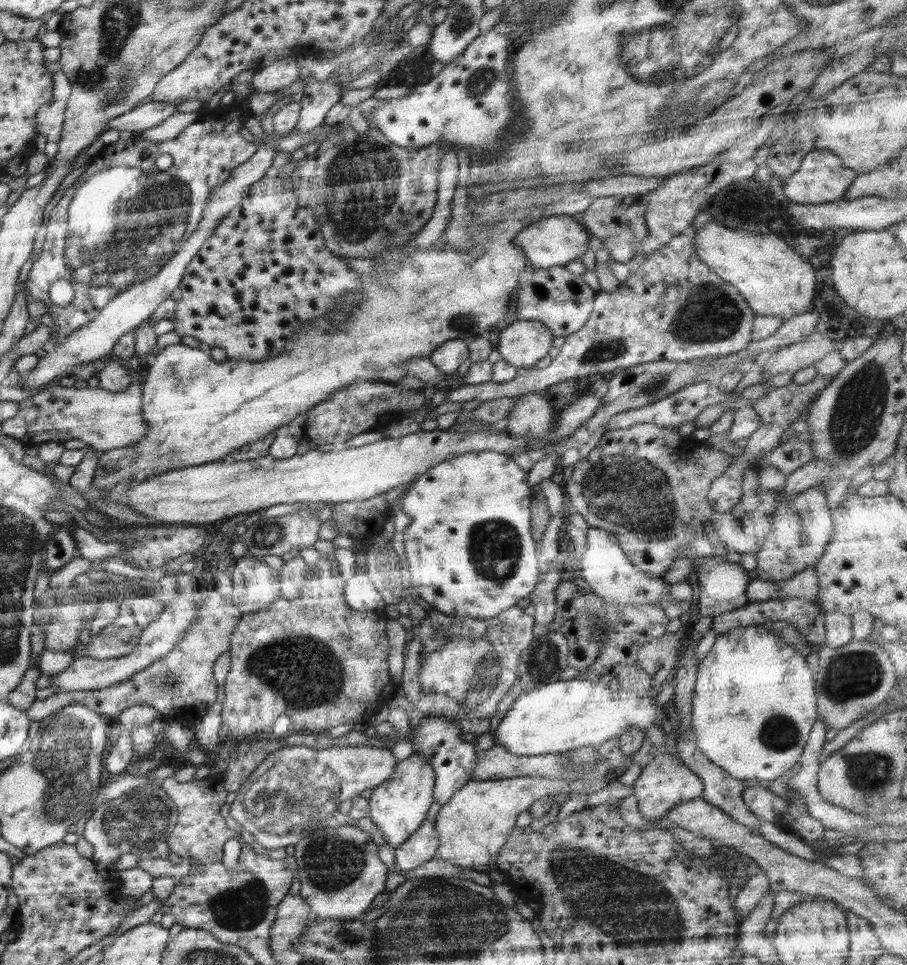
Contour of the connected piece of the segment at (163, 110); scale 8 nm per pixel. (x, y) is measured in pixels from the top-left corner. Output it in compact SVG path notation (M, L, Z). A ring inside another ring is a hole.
M151 101L142 104L137 109L124 113L121 117L113 118L105 124L107 130L128 130L134 135L139 134L148 128L152 128L166 120L176 112L176 104L170 102Z

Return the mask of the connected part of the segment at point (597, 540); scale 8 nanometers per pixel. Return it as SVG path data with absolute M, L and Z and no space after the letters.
M590 527L587 532L586 550L581 558L579 576L590 585L592 593L609 603L619 605L657 604L657 600L671 597L671 586L662 576L654 578L647 572L638 570L625 556L623 547L613 534L603 528Z

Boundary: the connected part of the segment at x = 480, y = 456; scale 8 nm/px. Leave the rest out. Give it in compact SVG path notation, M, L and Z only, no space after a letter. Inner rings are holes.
M493 450L466 453L451 458L430 468L425 474L420 475L414 481L401 502L401 509L410 518L410 524L403 530L406 560L408 560L411 587L438 612L452 615L454 618L466 619L488 619L498 616L504 610L513 608L519 600L527 598L538 586L539 580L539 548L531 535L531 488L528 486L528 473L524 472L514 459L509 455L500 454Z

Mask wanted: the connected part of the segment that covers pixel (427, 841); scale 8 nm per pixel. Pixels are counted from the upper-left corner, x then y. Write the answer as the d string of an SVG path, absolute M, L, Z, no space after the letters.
M427 818L406 842L395 849L395 863L400 868L400 873L415 870L417 866L435 857L439 848L439 836L434 830L434 824L433 819Z

